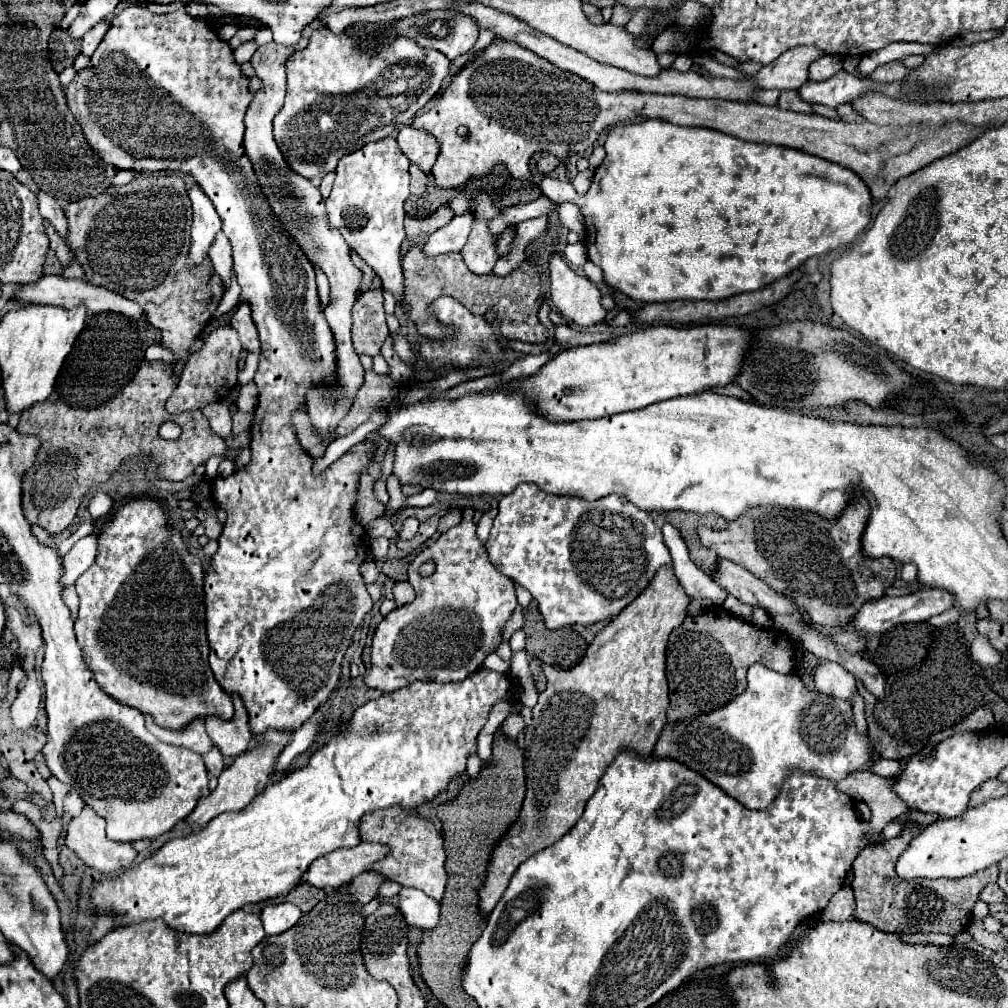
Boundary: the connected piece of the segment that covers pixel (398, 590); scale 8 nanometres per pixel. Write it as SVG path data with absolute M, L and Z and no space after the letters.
M395 582L393 596L395 596L397 606L405 606L405 604L411 604L415 600L415 592L413 592L409 582Z

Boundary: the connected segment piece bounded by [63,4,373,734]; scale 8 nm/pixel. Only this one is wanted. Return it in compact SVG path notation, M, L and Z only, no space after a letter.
M131 4L129 8L121 10L113 20L111 20L111 32L107 32L107 36L103 38L103 44L99 44L99 48L95 50L91 64L83 70L79 70L73 78L73 82L63 88L67 106L71 108L71 114L75 116L75 120L79 122L87 144L93 148L93 152L105 162L115 166L117 170L135 170L135 172L159 172L159 170L171 170L171 172L185 172L189 176L195 178L195 182L203 188L203 192L211 198L213 206L217 208L221 220L223 220L223 234L229 238L231 246L233 246L233 270L237 274L239 286L241 286L241 298L245 302L251 304L253 316L255 316L255 324L259 328L259 338L261 338L261 360L259 360L259 370L255 374L255 384L259 388L259 406L255 410L255 420L253 420L253 428L251 428L251 462L243 468L233 472L227 478L215 478L213 484L213 500L223 506L227 510L227 520L225 520L225 528L223 534L219 536L219 550L217 554L211 558L211 566L205 574L205 616L207 616L207 638L209 638L209 666L217 678L217 682L221 684L221 688L225 692L237 692L249 712L249 728L253 734L265 734L267 730L281 730L281 732L295 732L299 730L315 712L317 708L329 698L329 694L337 688L337 680L339 680L339 670L341 670L341 660L351 644L351 636L355 632L355 628L359 626L359 622L365 618L365 614L371 610L373 600L365 590L363 578L359 574L359 566L367 556L367 536L363 526L353 518L353 506L355 506L355 490L357 490L357 482L359 482L359 474L363 470L363 466L369 462L369 454L373 452L373 444L365 442L365 444L357 444L351 448L351 452L343 454L335 464L331 464L329 468L323 470L321 476L313 476L311 474L311 462L313 458L299 446L297 436L291 428L289 422L289 414L293 410L297 410L297 404L305 400L307 396L307 388L311 388L311 384L319 384L319 380L333 380L335 376L335 350L333 350L333 340L331 340L331 328L325 322L323 312L319 310L319 296L317 296L317 286L315 286L315 270L311 266L309 260L305 260L303 252L299 252L299 246L287 236L287 232L283 230L283 226L279 224L279 220L275 220L275 214L271 212L271 206L267 204L259 184L257 184L257 176L251 168L251 162L247 160L245 148L243 148L243 116L247 106L251 104L253 92L247 90L249 78L245 78L239 70L239 64L233 60L233 50L229 48L229 44L225 40L219 38L219 34L201 18L193 18L189 16L185 10L177 10L177 12L169 12L169 14L153 14L151 10L147 10L141 4Z

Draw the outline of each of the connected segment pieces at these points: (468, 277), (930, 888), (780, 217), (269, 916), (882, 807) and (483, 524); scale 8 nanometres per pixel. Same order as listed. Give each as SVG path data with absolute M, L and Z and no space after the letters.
M423 242L411 246L403 258L403 272L405 272L405 300L407 300L407 314L409 320L417 326L417 332L421 336L439 338L439 336L451 336L449 328L443 328L437 324L435 318L431 318L429 304L439 296L453 296L463 306L467 306L473 314L485 314L493 310L501 322L501 334L509 340L521 340L521 342L545 342L549 338L547 328L539 322L537 312L541 306L541 284L539 284L539 272L537 268L525 260L517 270L513 270L505 278L497 278L495 274L479 276L465 268L465 262L459 252L441 254L435 258L427 258L423 254Z
M905 822L899 836L885 840L883 844L865 846L853 862L853 892L857 900L855 918L873 924L883 932L943 932L955 936L965 932L971 922L971 910L979 892L999 878L999 868L991 866L963 880L901 880L895 872L895 860L907 848L907 844L919 836L927 824Z
M643 120L637 124L619 124L613 126L605 140L607 158L605 162L595 170L591 188L585 196L575 192L570 182L561 182L557 178L545 177L540 186L541 192L554 204L558 205L565 201L577 202L585 214L585 222L589 228L587 236L587 254L593 264L597 264L603 270L603 280L627 294L631 300L637 302L675 302L675 300L725 300L743 292L755 292L761 290L791 272L799 270L807 258L829 254L845 244L851 244L863 230L867 228L871 220L871 206L873 198L865 182L851 170L837 166L829 160L815 158L811 154L773 146L773 144L757 144L757 142L745 142L741 138L735 138L731 134L723 134L709 128L687 128L677 126L665 120Z
M269 904L261 912L261 922L267 934L281 934L289 930L301 918L301 910L295 904Z
M859 770L859 772L853 772L851 776L845 776L835 786L841 792L847 792L853 800L865 802L871 808L873 816L871 816L869 832L879 834L885 828L885 824L891 822L893 818L913 812L913 808L907 806L897 796L897 792L893 790L893 784L895 784L893 778L885 778L885 776L867 772L867 770Z
M491 508L491 510L487 510L487 512L481 516L481 520L479 520L479 524L477 524L477 538L479 538L483 544L485 544L487 538L489 538L489 532L491 532L491 528L493 528L495 516L497 516L497 508Z

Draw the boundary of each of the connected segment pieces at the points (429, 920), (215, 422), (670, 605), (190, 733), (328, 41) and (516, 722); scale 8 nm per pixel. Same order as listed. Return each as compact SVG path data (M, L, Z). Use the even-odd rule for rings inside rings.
M403 888L399 892L399 908L409 926L417 926L421 930L433 930L439 924L441 904L415 888Z
M215 402L215 404L207 404L201 408L201 412L211 422L213 432L217 432L221 438L227 438L231 434L231 412L229 410L231 408L227 402Z
M663 566L657 570L649 586L619 614L619 618L611 620L589 644L583 660L571 670L557 670L547 666L537 656L531 660L539 664L547 678L547 688L539 694L537 704L533 706L533 724L525 732L525 774L527 774L527 796L523 802L523 810L519 820L513 824L511 832L499 842L495 848L495 856L491 858L491 868L487 868L487 884L483 884L481 892L481 908L489 914L497 902L503 898L511 876L515 870L529 858L541 852L543 848L555 844L561 836L565 836L581 818L587 800L595 794L599 778L605 774L607 766L613 762L615 754L627 746L649 756L659 738L659 732L667 724L667 706L669 706L669 690L665 678L665 648L667 638L673 628L677 628L685 616L689 606L689 596L683 584L677 580L675 570L671 566Z
M145 714L145 722L147 722L147 728L153 732L155 738L159 738L161 742L165 744L173 744L173 746L183 746L183 748L189 748L193 752L209 752L209 736L203 728L203 720L201 718L195 718L193 722L189 722L183 730L167 730L167 728L161 728L155 724L155 720Z
M319 28L309 38L307 48L297 50L287 60L287 96L281 112L273 120L273 135L291 168L305 178L323 176L325 172L335 170L343 154L387 138L393 130L405 126L437 94L441 82L449 74L451 62L447 56L431 48L421 48L407 36L387 38L377 50L361 50L359 44L367 40L369 34L351 34L349 30L333 34L329 28ZM311 126L317 130L315 148L311 146Z
M511 714L505 722L503 722L503 732L507 738L511 740L517 740L517 734L523 730L523 718L519 714Z

